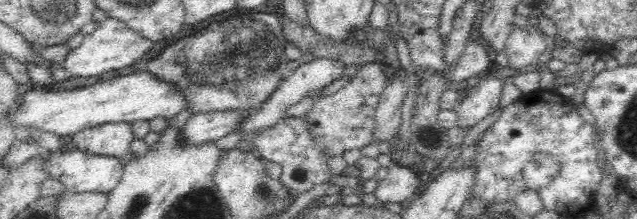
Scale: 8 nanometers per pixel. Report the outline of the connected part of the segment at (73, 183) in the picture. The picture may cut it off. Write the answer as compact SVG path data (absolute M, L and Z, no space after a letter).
M69 150L69 152L47 153L48 164L46 170L50 177L59 180L65 187L66 193L93 192L108 194L119 185L126 164L115 156L101 156L83 150Z

